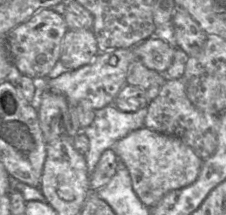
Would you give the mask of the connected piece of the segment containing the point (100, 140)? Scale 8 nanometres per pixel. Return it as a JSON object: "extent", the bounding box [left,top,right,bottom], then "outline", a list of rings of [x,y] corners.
{"extent":[79,104,147,175],"outline":[[[114,104],[95,110],[92,123],[79,131],[89,139],[89,148],[84,154],[87,172],[90,175],[106,149],[113,148],[116,142],[130,132],[144,127],[147,108],[136,112],[123,112]]]}

